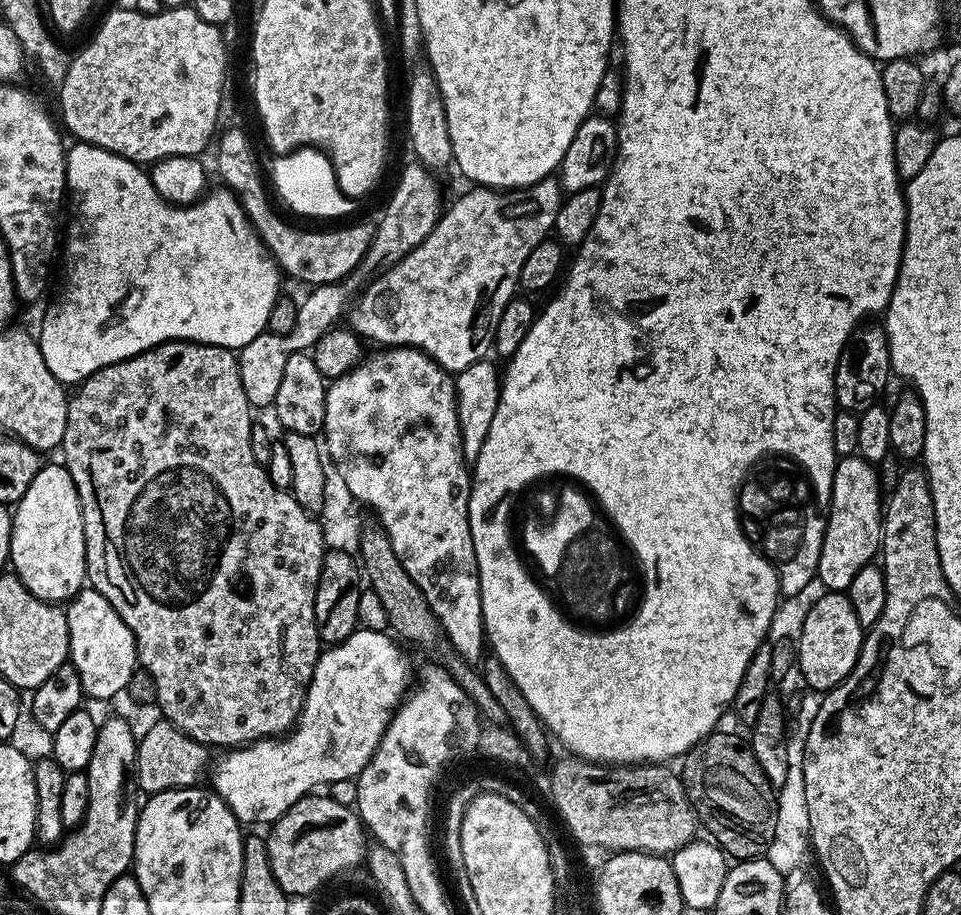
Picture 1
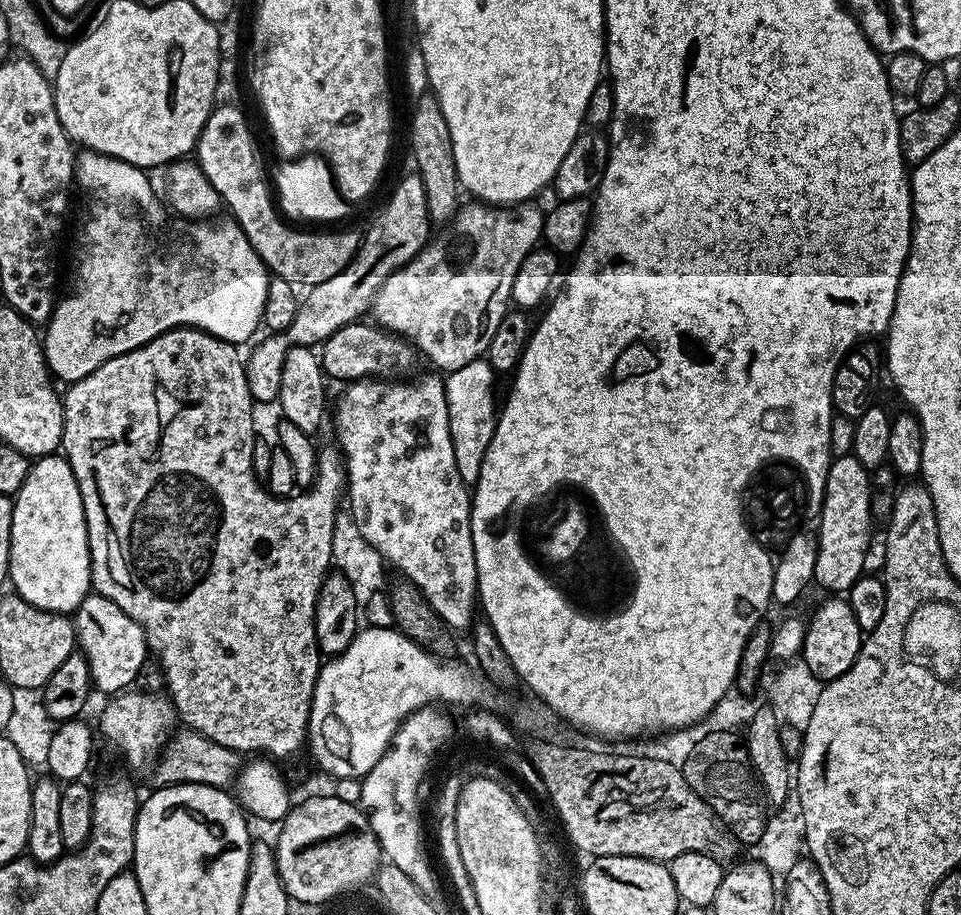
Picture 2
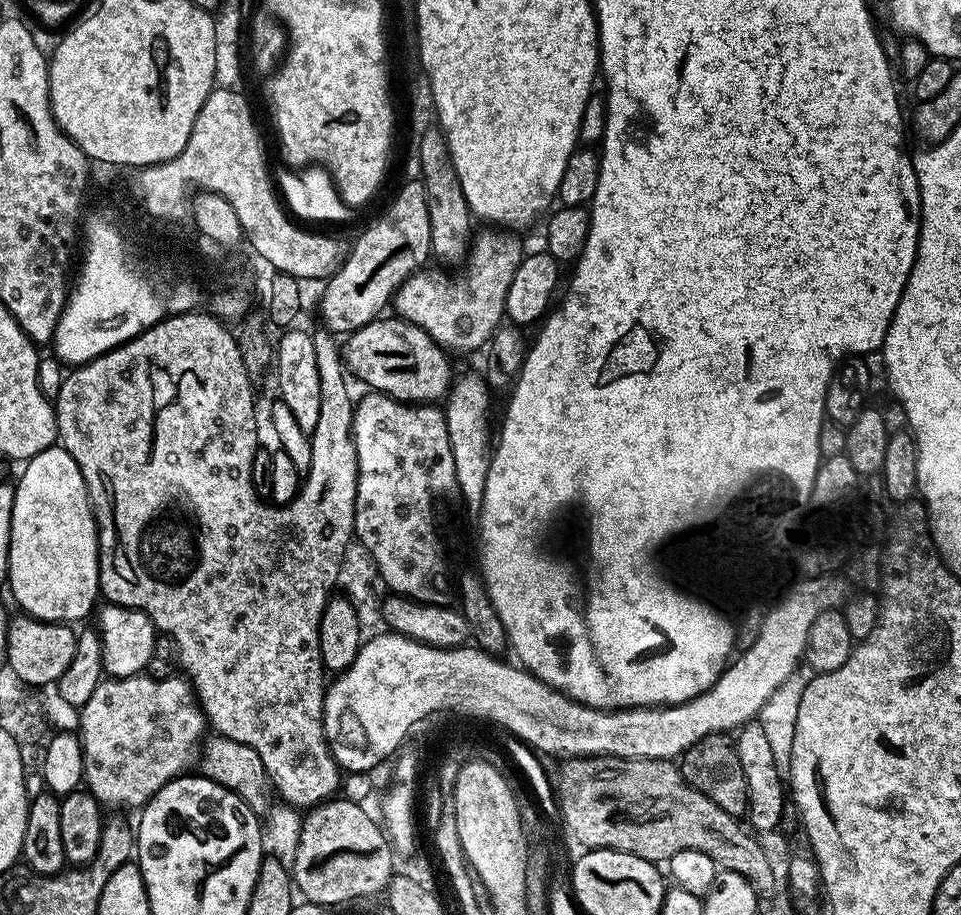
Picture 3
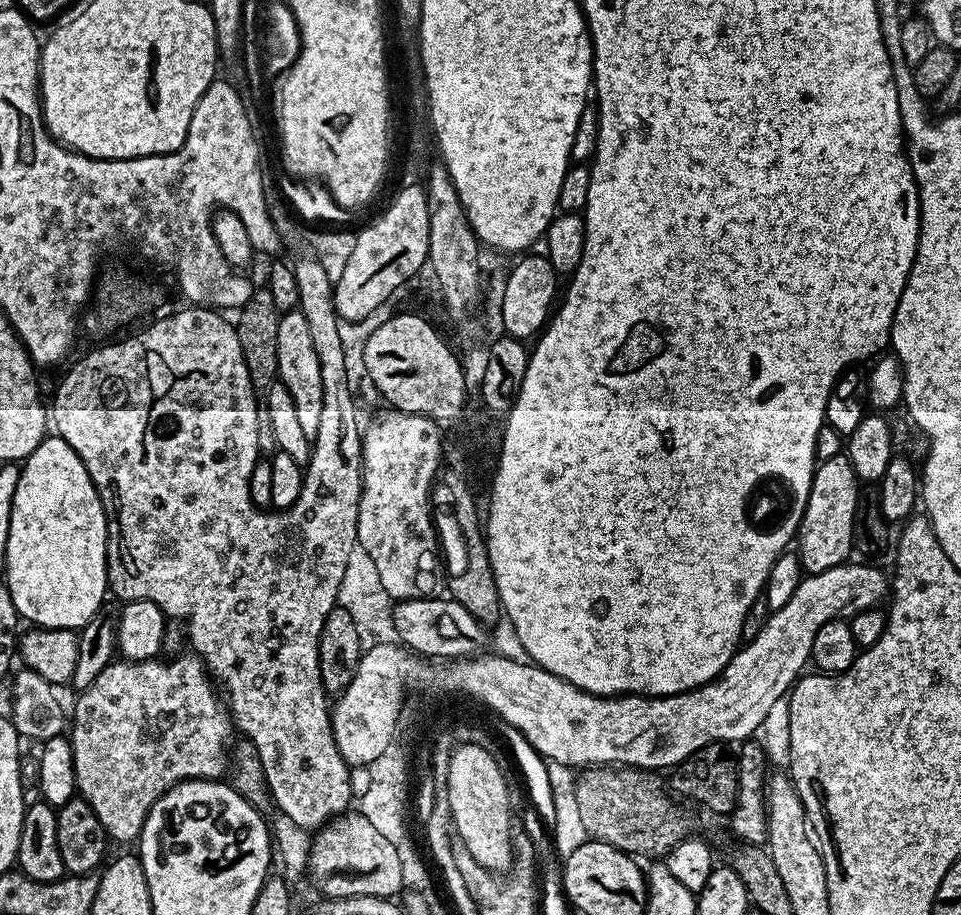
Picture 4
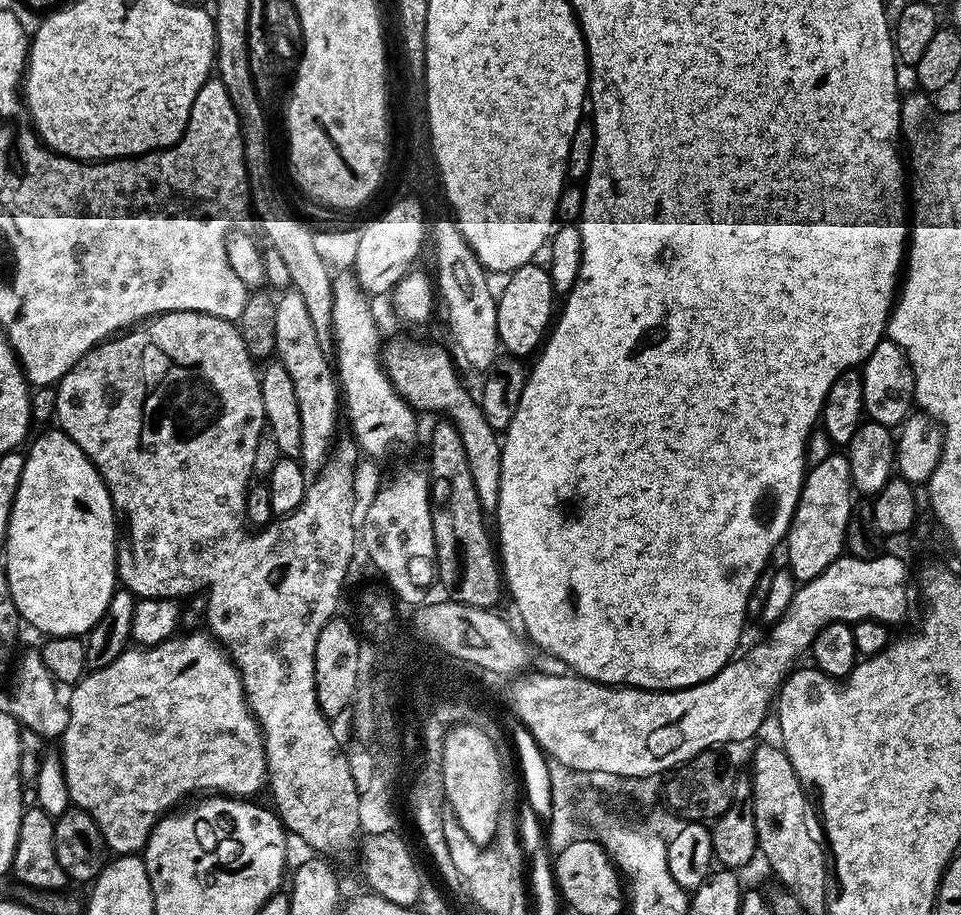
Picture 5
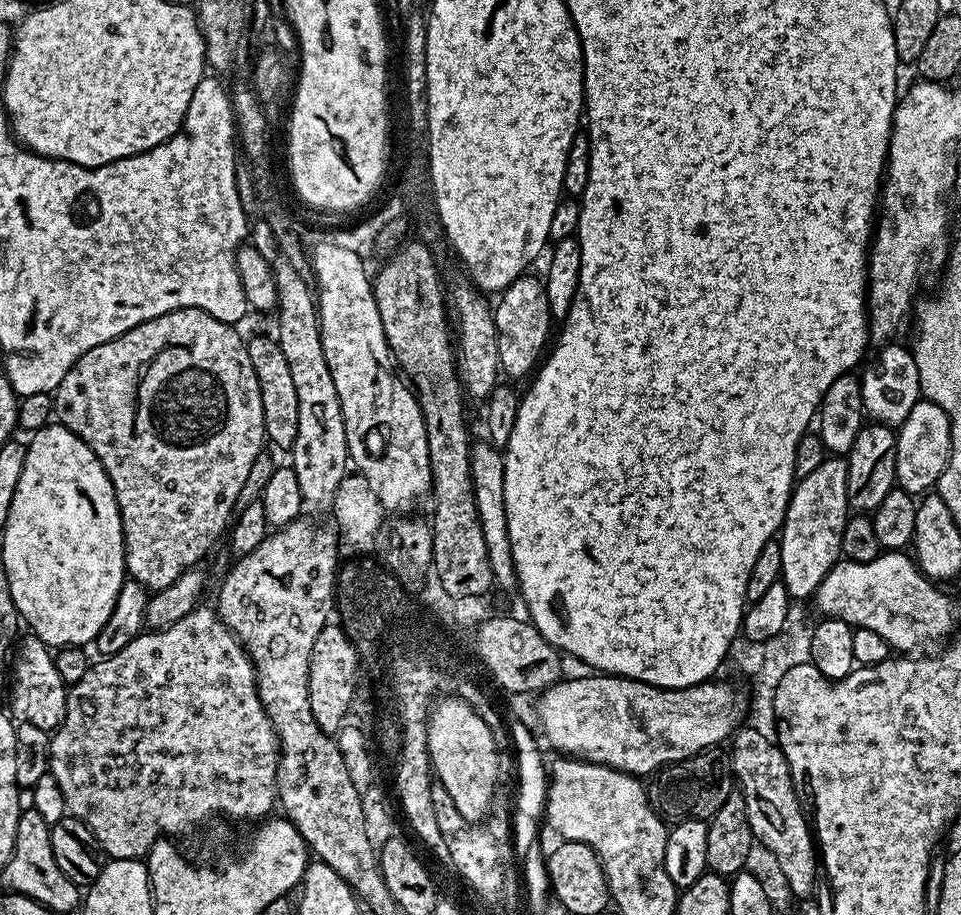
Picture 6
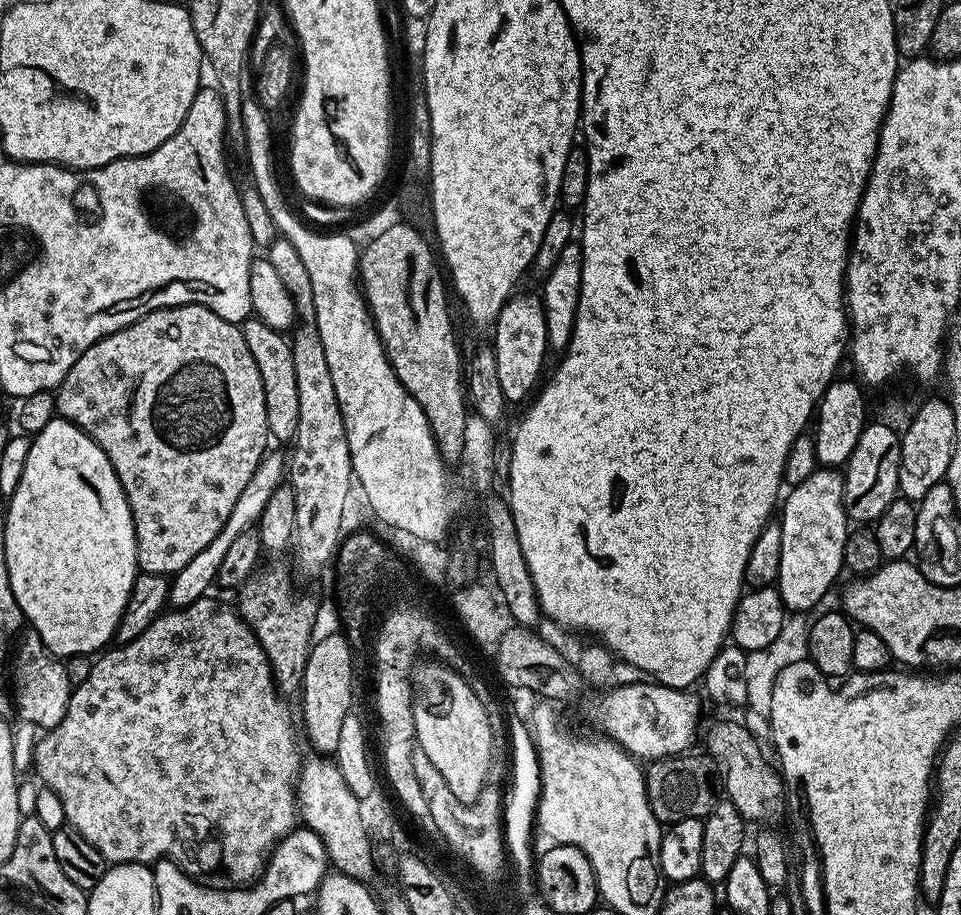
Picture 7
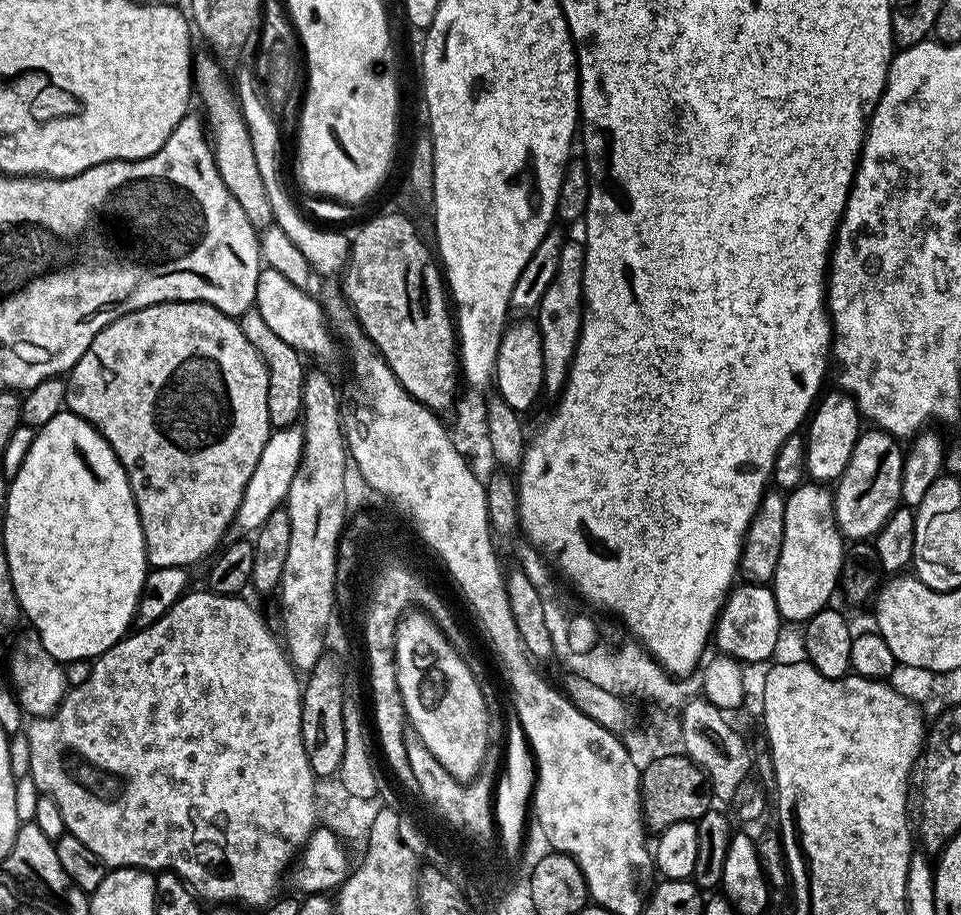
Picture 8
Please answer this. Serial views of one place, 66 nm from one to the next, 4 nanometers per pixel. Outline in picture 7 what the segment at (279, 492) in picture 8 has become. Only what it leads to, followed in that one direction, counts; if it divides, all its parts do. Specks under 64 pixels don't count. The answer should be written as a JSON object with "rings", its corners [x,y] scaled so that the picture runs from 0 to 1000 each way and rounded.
{"rings":[[[280,493],[271,502],[271,508],[264,514],[260,527],[256,527],[252,540],[248,540],[248,549],[243,549],[243,557],[239,557],[239,566],[235,566],[235,570],[231,575],[231,579],[227,579],[223,592],[219,592],[219,597],[214,597],[214,601],[202,605],[202,610],[198,610],[198,614],[194,614],[194,619],[189,619],[189,623],[185,623],[178,631],[175,660],[180,666],[198,662],[202,658],[213,655],[220,648],[216,646],[222,646],[227,627],[227,617],[231,614],[235,601],[248,589],[248,584],[252,584],[270,569],[273,553],[277,553],[281,540],[285,540],[285,536],[289,536],[289,531],[297,523],[297,520],[297,499],[293,501],[289,495]]]}

